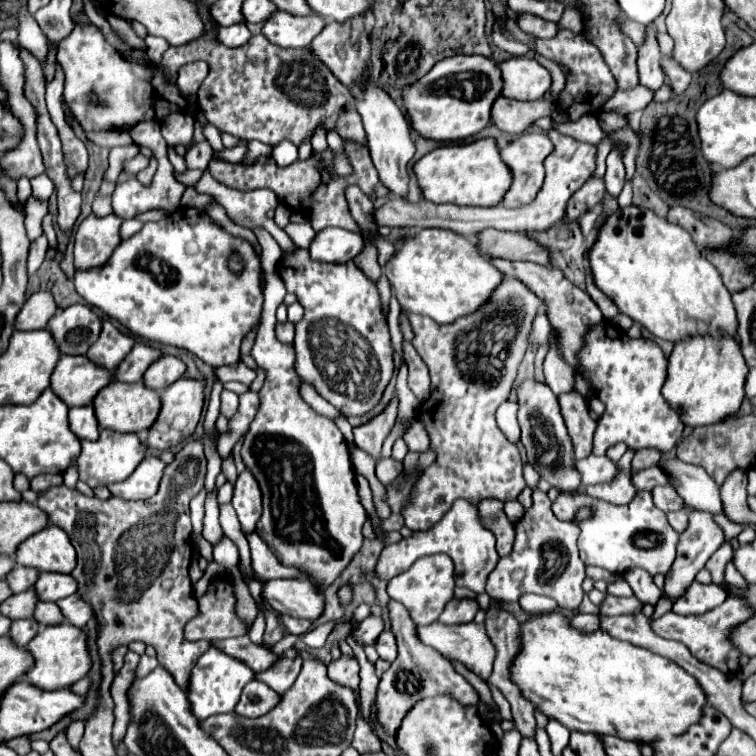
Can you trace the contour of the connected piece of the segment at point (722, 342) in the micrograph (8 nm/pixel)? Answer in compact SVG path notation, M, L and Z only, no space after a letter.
M696 336L674 344L668 360L668 378L662 388L664 400L670 408L680 412L684 426L708 426L734 416L744 400L744 382L748 366L742 358L740 346L726 336Z

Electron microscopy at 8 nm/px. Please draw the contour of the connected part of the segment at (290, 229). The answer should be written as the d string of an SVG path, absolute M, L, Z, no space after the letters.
M290 222L284 230L286 230L286 234L294 240L294 244L296 244L298 248L308 248L310 242L312 242L312 238L316 236L316 232L312 230L310 224L296 224L296 222Z

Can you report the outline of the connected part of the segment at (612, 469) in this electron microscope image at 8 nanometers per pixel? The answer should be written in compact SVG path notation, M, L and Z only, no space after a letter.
M588 456L584 460L576 462L576 468L582 474L582 488L588 484L598 482L610 482L616 474L616 464L606 456Z

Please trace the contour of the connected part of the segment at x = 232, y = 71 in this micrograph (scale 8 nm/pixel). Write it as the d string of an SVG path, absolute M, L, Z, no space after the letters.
M200 36L192 44L168 48L160 68L166 79L173 81L184 64L198 60L210 64L210 74L198 92L198 106L210 124L242 140L262 140L276 146L282 138L290 138L294 144L300 144L320 122L328 130L334 128L340 110L352 98L350 90L306 48L284 50L262 36L250 38L240 48L226 48L222 42L216 42L216 36Z

